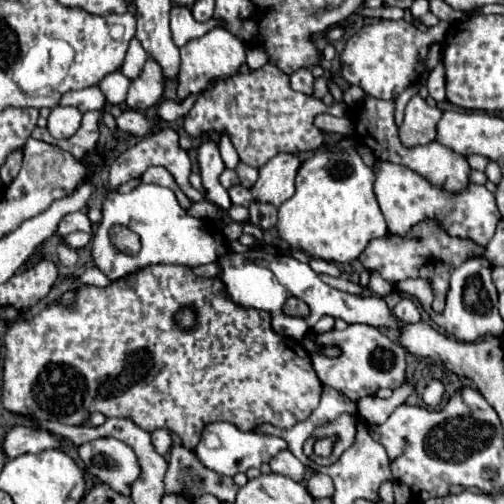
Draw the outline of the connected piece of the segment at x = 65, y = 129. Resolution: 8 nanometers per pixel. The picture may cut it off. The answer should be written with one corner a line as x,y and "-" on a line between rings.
56,105
48,117
48,131
56,139
66,139
78,131
80,121
82,121
82,113
76,107

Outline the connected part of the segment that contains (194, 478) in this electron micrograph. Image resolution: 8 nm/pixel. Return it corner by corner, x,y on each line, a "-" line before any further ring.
174,445
170,449
170,461
168,461
168,473
164,477
166,493
190,493
194,499
212,493
222,503
234,501
238,493
238,485
232,481
232,477
218,475
210,469
206,469
200,461
196,461
194,451

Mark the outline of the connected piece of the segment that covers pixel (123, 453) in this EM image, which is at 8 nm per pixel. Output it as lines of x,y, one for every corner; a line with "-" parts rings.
100,437
78,447
78,455
86,469
102,483
122,495
130,495
130,485
138,479
140,467
136,453
114,437

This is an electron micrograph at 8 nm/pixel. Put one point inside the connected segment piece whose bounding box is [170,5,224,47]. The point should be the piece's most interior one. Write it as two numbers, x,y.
184,27

